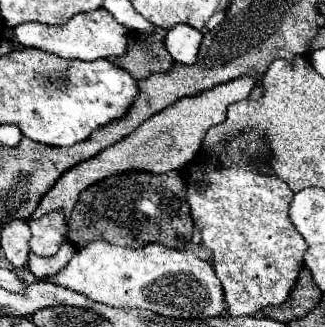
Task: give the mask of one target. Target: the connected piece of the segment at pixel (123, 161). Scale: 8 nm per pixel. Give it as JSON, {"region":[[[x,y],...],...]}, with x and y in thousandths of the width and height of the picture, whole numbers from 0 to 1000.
{"region":[[[735,232],[729,245],[705,245],[680,263],[655,263],[643,281],[618,281],[618,294],[569,294],[569,306],[545,306],[545,318],[502,330],[495,343],[483,343],[483,355],[446,367],[446,379],[434,379],[434,391],[422,391],[397,416],[385,416],[385,428],[342,440],[298,477],[286,477],[286,483],[225,508],[225,520],[200,526],[188,538],[188,550],[175,550],[175,563],[138,593],[138,606],[126,612],[126,630],[114,636],[114,648],[95,667],[132,661],[163,642],[188,642],[188,648],[200,648],[200,667],[212,667],[218,636],[231,630],[231,618],[243,606],[243,587],[342,532],[366,532],[366,526],[391,526],[391,520],[458,520],[477,532],[502,532],[520,520],[569,514],[582,495],[600,489],[637,391],[680,379],[692,367],[698,324],[717,312],[735,312],[735,306],[760,306],[778,263],[785,263],[778,232],[754,232],[754,239]]]}

